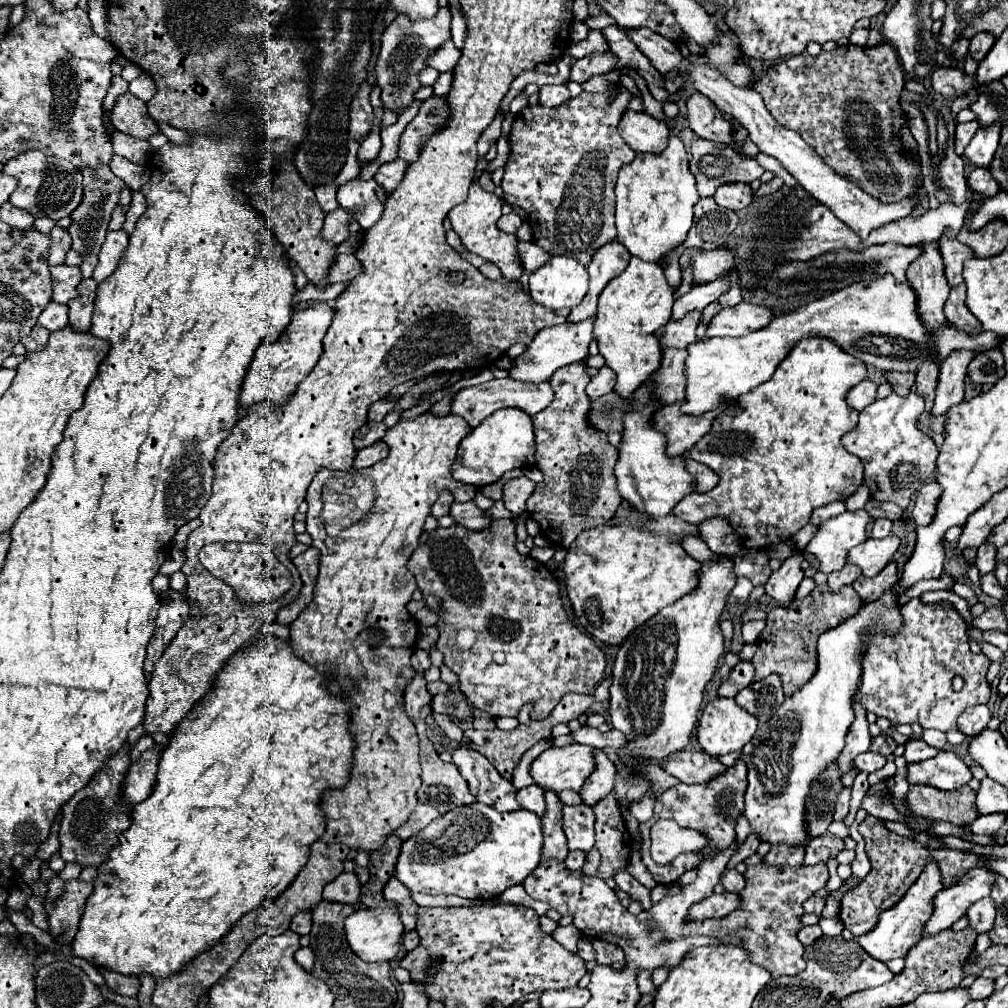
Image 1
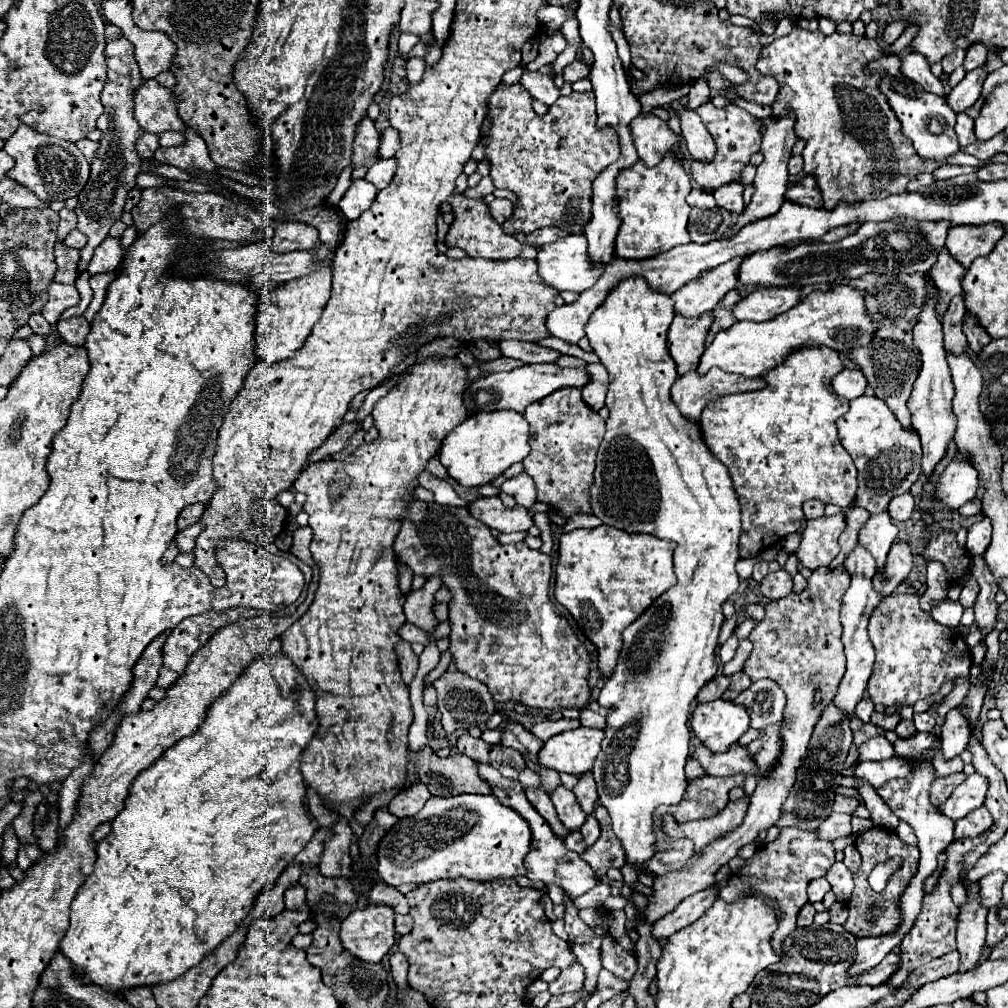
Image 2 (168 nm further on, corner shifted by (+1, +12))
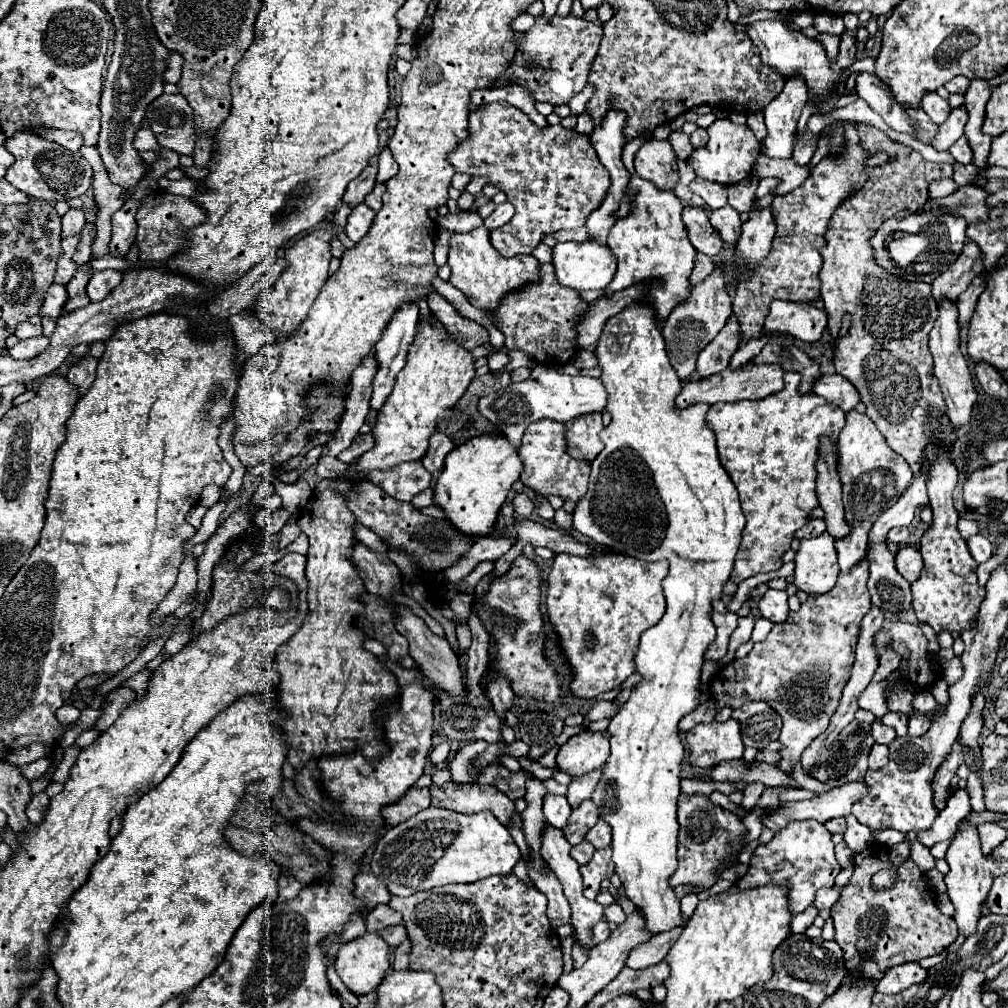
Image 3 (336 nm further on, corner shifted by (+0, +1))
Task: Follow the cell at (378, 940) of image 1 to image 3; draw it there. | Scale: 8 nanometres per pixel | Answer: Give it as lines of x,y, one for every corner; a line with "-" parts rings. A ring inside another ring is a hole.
377,931
365,933
341,945
335,961
335,971
355,995
371,993
391,967
389,953
391,947

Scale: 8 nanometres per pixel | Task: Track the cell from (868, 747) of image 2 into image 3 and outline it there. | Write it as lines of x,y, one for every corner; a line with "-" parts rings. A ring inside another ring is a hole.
873,745
869,753
869,769
881,769
889,761
889,749
885,745

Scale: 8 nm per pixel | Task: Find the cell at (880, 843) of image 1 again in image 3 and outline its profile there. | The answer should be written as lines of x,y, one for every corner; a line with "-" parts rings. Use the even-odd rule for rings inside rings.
873,843
865,851
857,853
855,859
853,859
853,867
855,869
853,869
853,877
851,877
849,885
843,889
841,899
831,909
831,917
835,921
835,941
841,945
843,953
845,953
845,965
847,965
849,971
853,971
853,973
859,971
859,975
863,975
865,979
879,981
889,967
937,955
957,939
959,933
957,933
957,927
955,927
955,919
945,917
937,909
933,893
927,889
925,877
923,877
921,869
917,867
917,863
913,859
907,859
905,863
895,867
897,873
901,875
901,879
897,879
897,885
887,889
887,891
869,889
869,877
873,873
877,873
879,869
885,869
885,867
893,867
893,863
889,861
889,849
885,845

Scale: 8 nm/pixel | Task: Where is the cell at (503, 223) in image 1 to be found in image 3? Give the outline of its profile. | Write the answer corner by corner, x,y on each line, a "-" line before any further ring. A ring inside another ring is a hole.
503,203
503,205
497,205
495,207
495,211
485,219
485,227
489,229
489,231
493,231
493,229
499,229
499,227
503,227
511,217
513,217
513,207
511,207
511,203

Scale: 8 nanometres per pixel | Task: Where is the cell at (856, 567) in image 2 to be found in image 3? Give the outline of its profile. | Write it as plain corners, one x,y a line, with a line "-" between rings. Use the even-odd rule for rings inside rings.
855,409
847,413
847,425
839,433
839,477
843,483
843,505
845,505
845,519
851,523
853,533
847,539
835,541
839,567
841,571
851,571
865,559
867,553
867,535
875,519
887,509
895,505
895,499
911,485
913,471
907,461
895,453
883,435
879,433
877,425
867,419
867,415
857,413

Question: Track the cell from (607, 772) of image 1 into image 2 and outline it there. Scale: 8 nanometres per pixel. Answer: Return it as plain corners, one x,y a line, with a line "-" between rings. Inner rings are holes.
590,772
582,774
580,776
580,782
574,786
574,796
578,800
578,804
582,806
582,812
586,812
588,816
594,814
594,808
596,808
596,782
592,778

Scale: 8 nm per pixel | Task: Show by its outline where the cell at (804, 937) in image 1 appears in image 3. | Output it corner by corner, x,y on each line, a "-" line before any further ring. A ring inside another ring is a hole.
809,905
803,913
799,913
799,915
791,921
791,931
793,931
793,933
805,933
805,929
813,925
813,919
817,917
817,913
819,913
819,911
817,911
813,905

